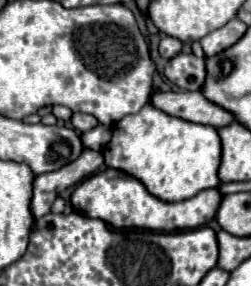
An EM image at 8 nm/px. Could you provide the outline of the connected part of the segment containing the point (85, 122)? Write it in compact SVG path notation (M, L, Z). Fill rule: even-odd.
M74 112L72 118L70 118L70 124L78 130L78 132L86 132L86 130L92 130L98 120L92 116L92 114L84 114L84 112Z

